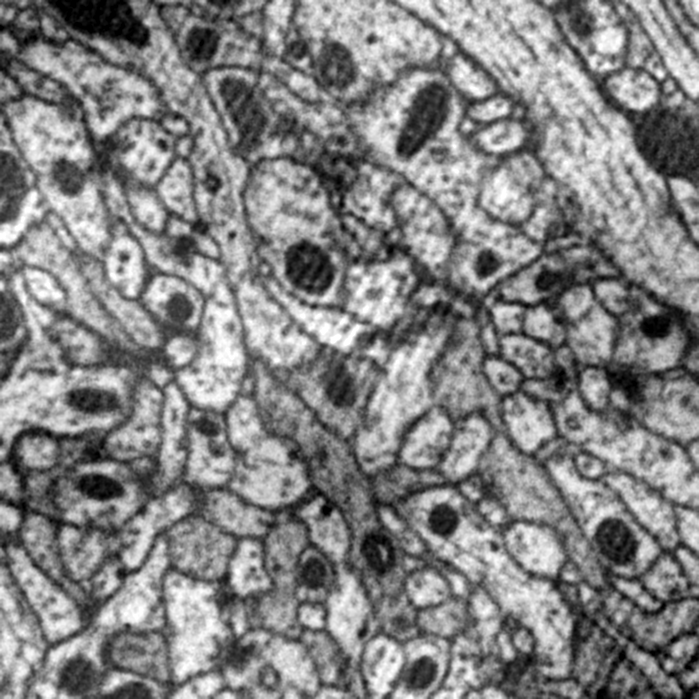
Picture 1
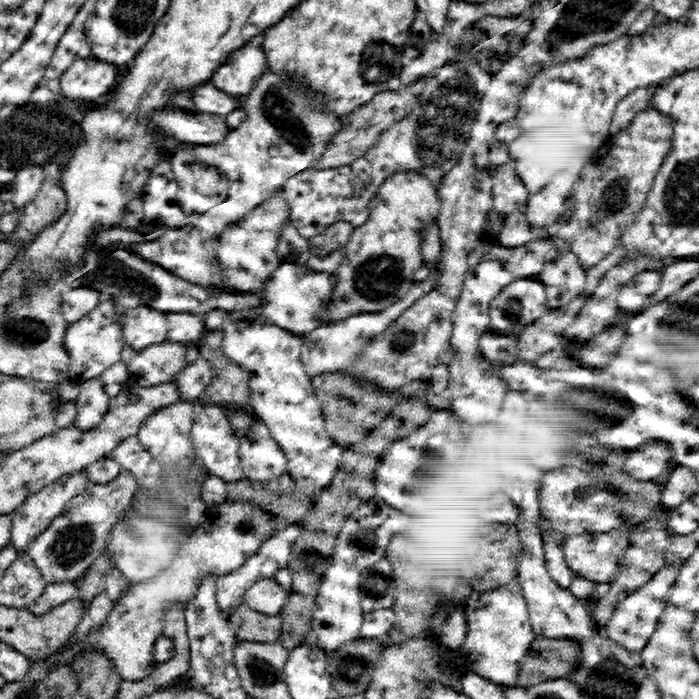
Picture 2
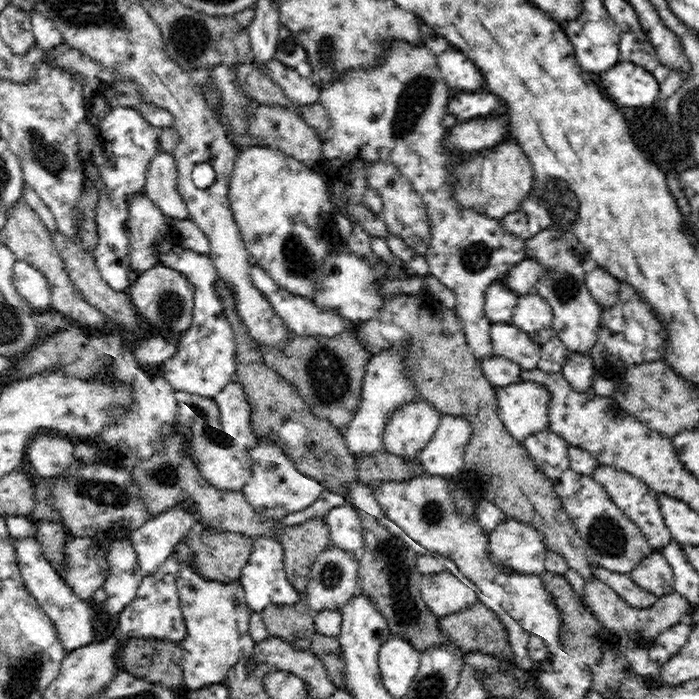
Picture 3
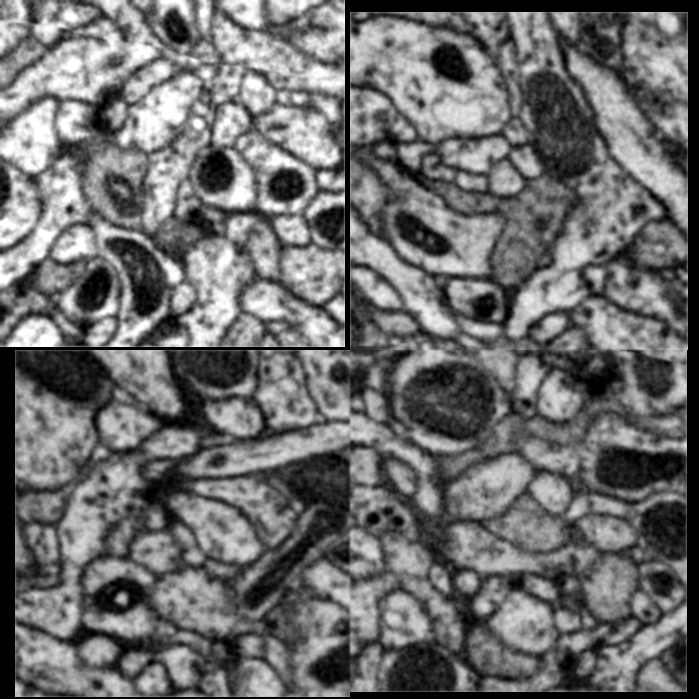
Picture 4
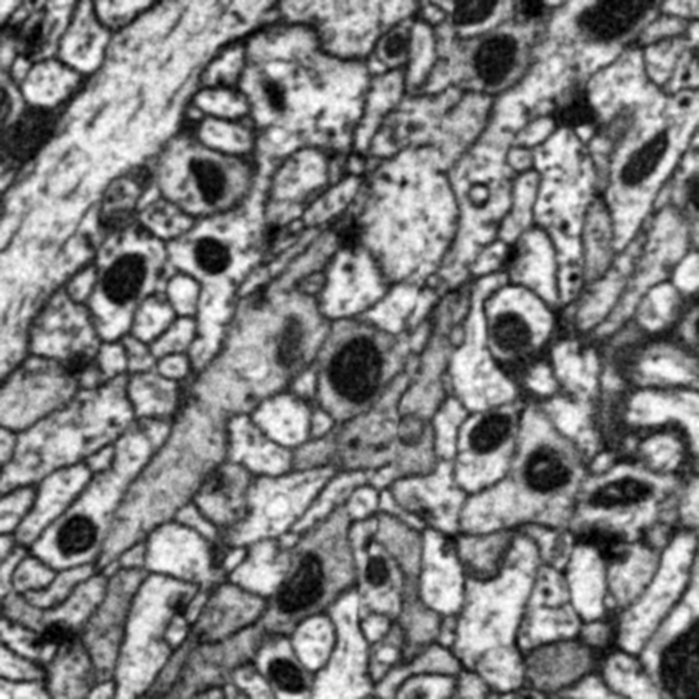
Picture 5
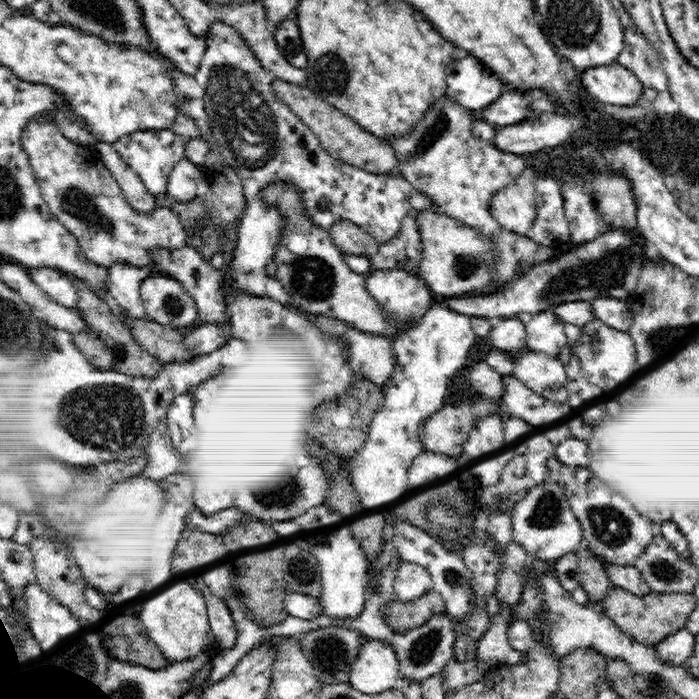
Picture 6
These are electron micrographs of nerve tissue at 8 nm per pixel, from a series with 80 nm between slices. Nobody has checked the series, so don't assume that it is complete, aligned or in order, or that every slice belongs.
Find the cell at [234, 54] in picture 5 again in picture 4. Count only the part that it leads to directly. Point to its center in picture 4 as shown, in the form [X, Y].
[122, 428]

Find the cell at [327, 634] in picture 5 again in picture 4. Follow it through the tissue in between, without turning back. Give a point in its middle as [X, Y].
[37, 335]

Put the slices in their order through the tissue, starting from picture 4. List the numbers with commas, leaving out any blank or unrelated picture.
4, 6, 2, 1, 3, 5

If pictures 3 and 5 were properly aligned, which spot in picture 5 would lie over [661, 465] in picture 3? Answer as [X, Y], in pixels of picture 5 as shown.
[26, 461]

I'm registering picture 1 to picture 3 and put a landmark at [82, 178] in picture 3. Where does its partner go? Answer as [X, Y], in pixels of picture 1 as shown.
[95, 186]

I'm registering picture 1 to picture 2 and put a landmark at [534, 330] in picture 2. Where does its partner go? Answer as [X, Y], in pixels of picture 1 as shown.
[153, 324]

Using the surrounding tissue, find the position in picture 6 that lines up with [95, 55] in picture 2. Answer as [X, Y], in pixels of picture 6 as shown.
[616, 64]

